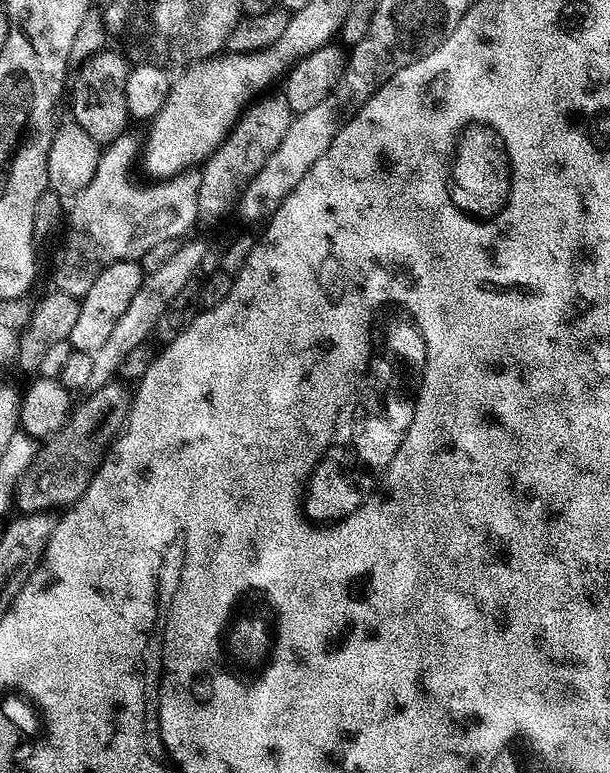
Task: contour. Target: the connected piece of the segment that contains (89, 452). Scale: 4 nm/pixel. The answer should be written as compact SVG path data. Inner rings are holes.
M113 382L91 391L88 401L73 411L63 430L49 436L37 447L34 462L16 487L14 504L21 513L51 511L56 507L62 510L82 498L108 449L128 422L134 392L126 385L124 382Z

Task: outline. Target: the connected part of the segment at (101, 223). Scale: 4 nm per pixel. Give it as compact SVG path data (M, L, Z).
M131 135L120 136L101 151L98 170L86 186L86 190L79 192L71 201L70 211L66 216L66 233L68 241L64 244L64 256L56 260L56 284L65 296L82 298L86 290L90 290L92 277L104 269L106 261L135 260L143 261L144 255L154 246L167 240L180 240L187 237L192 223L198 220L198 186L200 185L199 171L189 170L179 176L173 176L161 182L154 182L150 188L136 188L132 181L132 159L137 159L138 144L131 140Z

